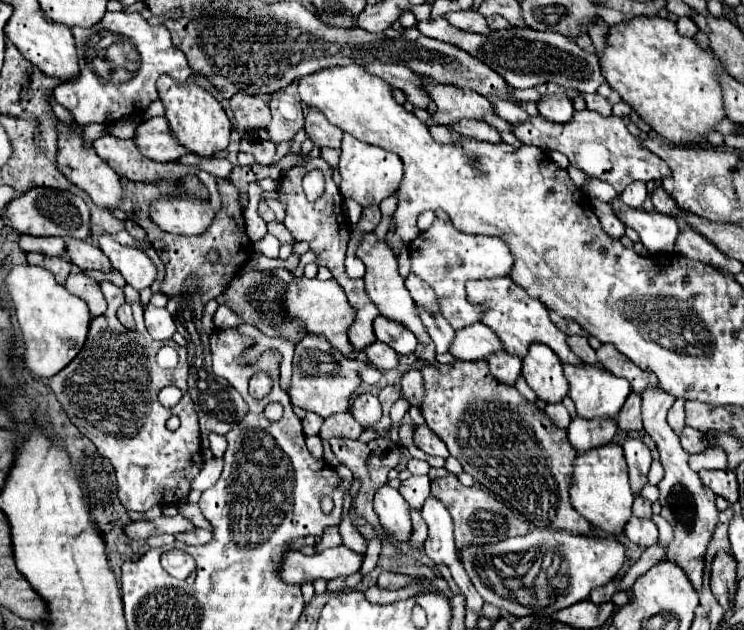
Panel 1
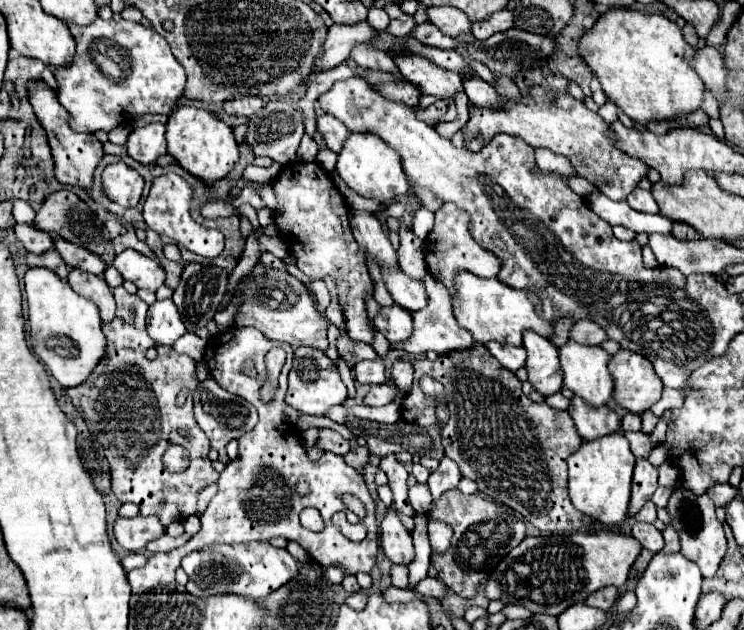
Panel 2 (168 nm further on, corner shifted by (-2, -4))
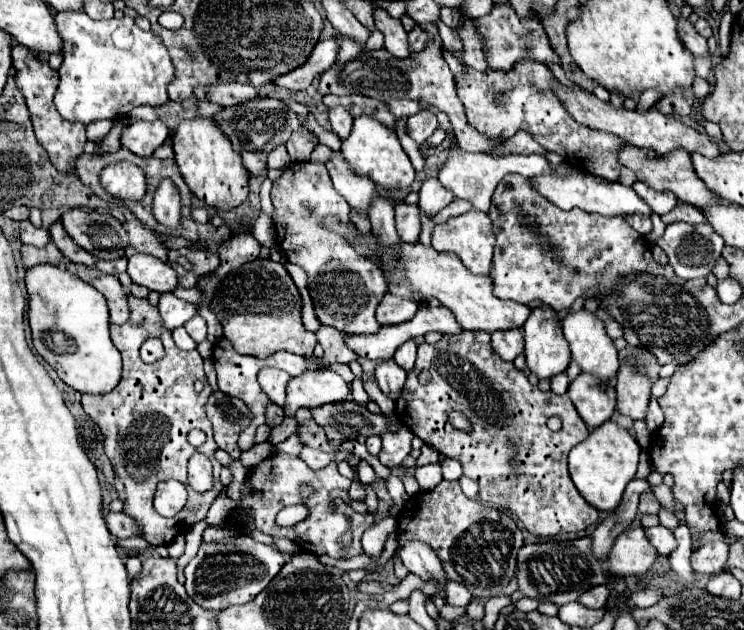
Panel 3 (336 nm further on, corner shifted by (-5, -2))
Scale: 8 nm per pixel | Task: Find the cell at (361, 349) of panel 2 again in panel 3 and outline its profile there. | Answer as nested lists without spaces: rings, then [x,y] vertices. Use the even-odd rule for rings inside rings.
[[[321,326],[315,334],[319,344],[323,346],[323,358],[321,362],[317,358],[305,358],[309,370],[321,370],[327,368],[327,364],[335,364],[335,362],[349,364],[351,360],[357,360],[355,352],[351,352],[343,342],[343,332],[337,332],[335,328],[329,326]]]

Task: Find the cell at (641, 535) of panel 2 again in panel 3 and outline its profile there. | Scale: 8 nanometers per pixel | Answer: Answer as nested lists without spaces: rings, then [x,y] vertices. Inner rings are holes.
[[[655,526],[655,528],[647,528],[647,538],[649,542],[657,548],[657,552],[661,556],[669,556],[675,550],[675,536],[671,530],[667,530],[665,526]]]

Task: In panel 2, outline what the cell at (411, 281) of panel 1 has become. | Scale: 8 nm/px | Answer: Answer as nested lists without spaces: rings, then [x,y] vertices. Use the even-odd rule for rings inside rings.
[[[400,228],[400,248],[398,248],[398,266],[400,270],[418,280],[424,282],[426,278],[426,264],[424,264],[424,242],[414,236],[412,230]]]

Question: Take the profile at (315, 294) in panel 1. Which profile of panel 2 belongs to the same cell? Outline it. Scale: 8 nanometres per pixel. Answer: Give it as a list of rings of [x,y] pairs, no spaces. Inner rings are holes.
[[[268,270],[262,278],[240,282],[238,288],[242,288],[244,300],[242,300],[242,308],[236,316],[236,326],[252,326],[252,328],[260,330],[264,336],[268,336],[270,340],[282,340],[294,348],[298,348],[298,346],[314,346],[320,350],[328,348],[326,332],[328,332],[330,320],[324,314],[320,314],[314,294],[298,278],[290,276],[286,270]]]

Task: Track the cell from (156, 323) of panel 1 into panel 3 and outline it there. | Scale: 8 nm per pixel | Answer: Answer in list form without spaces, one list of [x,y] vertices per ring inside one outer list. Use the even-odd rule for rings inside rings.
[[[171,292],[161,294],[159,312],[161,312],[161,318],[163,318],[163,322],[169,330],[175,330],[175,328],[183,326],[187,320],[191,320],[197,314],[197,310],[199,310],[197,306],[175,298]]]

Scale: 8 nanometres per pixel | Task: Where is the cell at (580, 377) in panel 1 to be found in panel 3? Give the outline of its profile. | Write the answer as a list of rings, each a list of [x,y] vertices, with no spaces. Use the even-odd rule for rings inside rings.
[[[585,308],[569,312],[563,318],[563,334],[571,344],[573,360],[583,372],[605,380],[617,374],[617,350],[605,332],[605,324],[593,312]]]

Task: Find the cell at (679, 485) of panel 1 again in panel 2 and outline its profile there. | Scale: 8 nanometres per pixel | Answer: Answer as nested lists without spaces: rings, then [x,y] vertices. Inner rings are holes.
[[[678,486],[678,488],[674,488],[666,510],[672,520],[670,526],[680,536],[680,554],[684,554],[684,558],[696,562],[700,566],[704,578],[712,578],[718,570],[720,560],[726,554],[726,536],[724,536],[722,522],[716,518],[716,506],[710,500],[710,496],[708,494],[698,496],[698,494],[692,494],[692,490]]]

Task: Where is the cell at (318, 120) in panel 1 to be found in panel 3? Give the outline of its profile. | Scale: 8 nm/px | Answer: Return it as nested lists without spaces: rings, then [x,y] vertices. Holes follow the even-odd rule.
[[[341,106],[331,108],[331,110],[329,110],[329,122],[331,122],[333,130],[339,134],[341,140],[345,140],[345,138],[349,136],[349,132],[351,132],[351,124],[353,124],[353,118],[351,118],[351,114],[347,114],[345,108],[341,108]]]

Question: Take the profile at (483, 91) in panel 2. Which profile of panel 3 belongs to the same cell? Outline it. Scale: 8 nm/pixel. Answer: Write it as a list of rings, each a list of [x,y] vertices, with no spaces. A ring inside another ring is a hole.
[[[439,21],[437,26],[439,28],[439,32],[441,32],[443,48],[447,48],[449,52],[453,52],[453,54],[457,56],[457,60],[459,60],[459,62],[463,62],[463,60],[461,60],[461,38],[459,38],[457,30],[449,28],[449,26],[446,26],[442,21]]]

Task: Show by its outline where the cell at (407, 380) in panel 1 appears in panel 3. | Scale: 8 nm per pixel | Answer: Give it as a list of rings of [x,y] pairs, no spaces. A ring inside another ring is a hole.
[[[407,340],[397,348],[393,358],[403,370],[409,372],[413,368],[413,364],[415,364],[415,352],[417,352],[417,342],[415,340]]]

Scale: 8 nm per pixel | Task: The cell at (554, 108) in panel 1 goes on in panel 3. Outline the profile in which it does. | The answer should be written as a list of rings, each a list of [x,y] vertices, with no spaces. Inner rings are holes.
[[[509,2],[495,4],[493,10],[487,16],[473,20],[473,24],[479,30],[479,34],[483,36],[485,60],[487,60],[489,68],[493,68],[493,70],[505,70],[507,72],[507,70],[513,68],[513,64],[517,64],[523,58],[537,60],[537,62],[543,62],[543,64],[559,62],[559,56],[555,54],[555,50],[551,48],[551,44],[547,40],[543,24],[539,20],[519,18]]]

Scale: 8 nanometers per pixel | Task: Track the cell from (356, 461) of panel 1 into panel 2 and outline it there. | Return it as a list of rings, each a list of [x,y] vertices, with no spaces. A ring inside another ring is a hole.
[[[326,428],[320,432],[320,438],[318,438],[316,446],[320,446],[326,452],[334,452],[338,456],[346,456],[350,452],[350,444],[338,432],[326,430]]]

